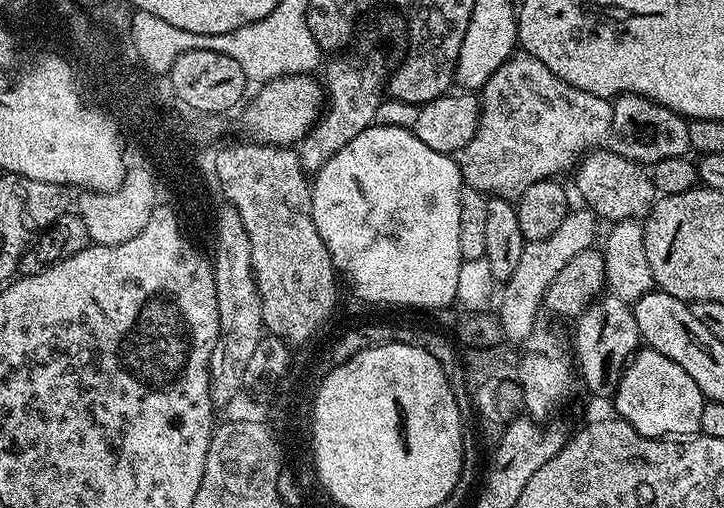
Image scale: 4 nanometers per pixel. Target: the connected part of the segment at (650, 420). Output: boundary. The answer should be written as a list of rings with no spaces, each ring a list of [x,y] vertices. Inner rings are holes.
[[[644,346],[624,367],[616,387],[614,403],[615,415],[619,419],[628,420],[638,434],[658,440],[697,435],[706,401],[694,378],[690,378],[690,374],[686,374],[678,362],[666,358],[666,354],[658,354],[658,350]]]

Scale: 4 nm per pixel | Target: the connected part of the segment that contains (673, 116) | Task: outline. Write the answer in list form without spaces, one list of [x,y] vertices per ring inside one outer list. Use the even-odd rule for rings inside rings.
[[[625,92],[624,95],[612,100],[610,148],[613,152],[634,154],[635,159],[645,166],[654,165],[662,158],[688,156],[690,152],[688,120],[650,98]]]

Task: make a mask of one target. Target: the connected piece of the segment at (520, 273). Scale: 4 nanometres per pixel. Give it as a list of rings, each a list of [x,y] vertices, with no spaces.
[[[573,207],[569,211],[568,216],[549,238],[539,242],[526,242],[517,269],[514,270],[511,278],[505,281],[504,290],[502,292],[501,289],[498,298],[498,302],[500,300],[498,315],[500,324],[503,326],[504,337],[508,342],[520,343],[520,345],[527,343],[531,332],[537,327],[538,312],[542,310],[544,292],[549,288],[550,282],[558,276],[563,267],[569,265],[571,258],[595,245],[598,217],[591,208],[579,207]]]

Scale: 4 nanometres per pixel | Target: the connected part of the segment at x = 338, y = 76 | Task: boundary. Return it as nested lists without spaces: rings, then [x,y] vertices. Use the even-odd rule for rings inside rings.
[[[387,11],[381,16],[374,17],[365,28],[363,25],[355,33],[350,47],[333,55],[329,59],[333,60],[323,65],[322,87],[326,93],[326,107],[321,111],[316,123],[301,137],[294,148],[305,174],[320,172],[325,162],[334,158],[334,154],[338,154],[338,150],[342,150],[346,142],[354,142],[354,138],[358,138],[362,130],[372,127],[379,117],[376,115],[380,112],[380,92],[382,96],[388,77],[394,71],[394,64],[388,60],[393,62],[403,60],[409,47],[403,19],[395,11]]]

